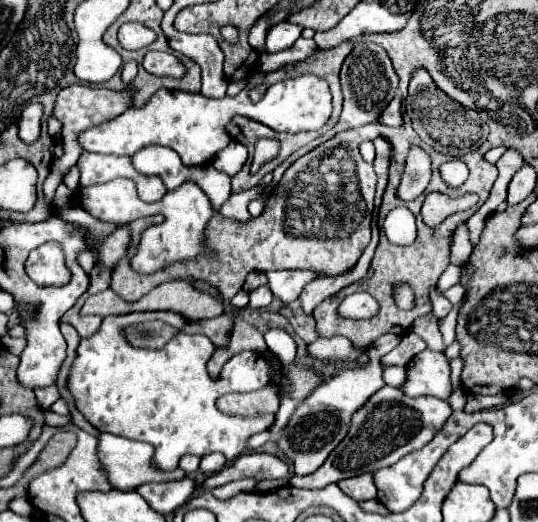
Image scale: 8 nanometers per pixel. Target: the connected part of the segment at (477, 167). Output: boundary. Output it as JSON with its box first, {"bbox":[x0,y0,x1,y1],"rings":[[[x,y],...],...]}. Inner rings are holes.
{"bbox":[457,148,498,203],"rings":[[[480,148],[477,152],[468,153],[461,157],[462,161],[463,157],[467,159],[467,165],[471,169],[471,181],[473,181],[471,185],[477,185],[477,187],[463,185],[463,187],[457,189],[457,193],[477,193],[479,195],[479,203],[487,201],[489,191],[491,191],[498,175],[495,165],[483,159],[483,155],[485,155],[485,149]],[[479,181],[484,181],[484,183],[479,183]],[[479,185],[483,185],[483,187],[479,187]]]}

